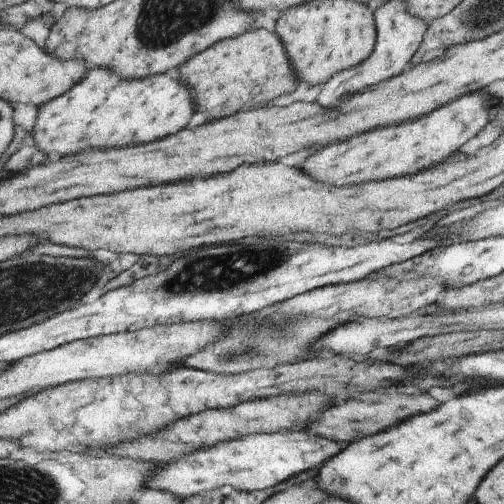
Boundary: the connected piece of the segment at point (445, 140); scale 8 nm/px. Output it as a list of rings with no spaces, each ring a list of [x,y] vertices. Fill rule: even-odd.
[[[485,89],[464,94],[453,102],[421,116],[421,118],[407,120],[407,122],[393,124],[393,126],[375,128],[375,130],[357,134],[349,140],[342,140],[337,144],[327,146],[327,148],[321,148],[319,152],[313,151],[301,168],[305,168],[307,172],[313,172],[313,176],[317,176],[317,180],[321,180],[321,184],[329,184],[329,186],[337,184],[337,188],[339,188],[339,184],[349,186],[349,184],[363,184],[363,182],[381,182],[381,180],[391,180],[391,178],[403,178],[403,176],[417,174],[421,170],[427,170],[434,164],[443,162],[459,147],[463,146],[467,140],[473,138],[487,124],[487,116],[489,116],[489,108],[491,108],[489,102],[489,96],[487,96]]]

